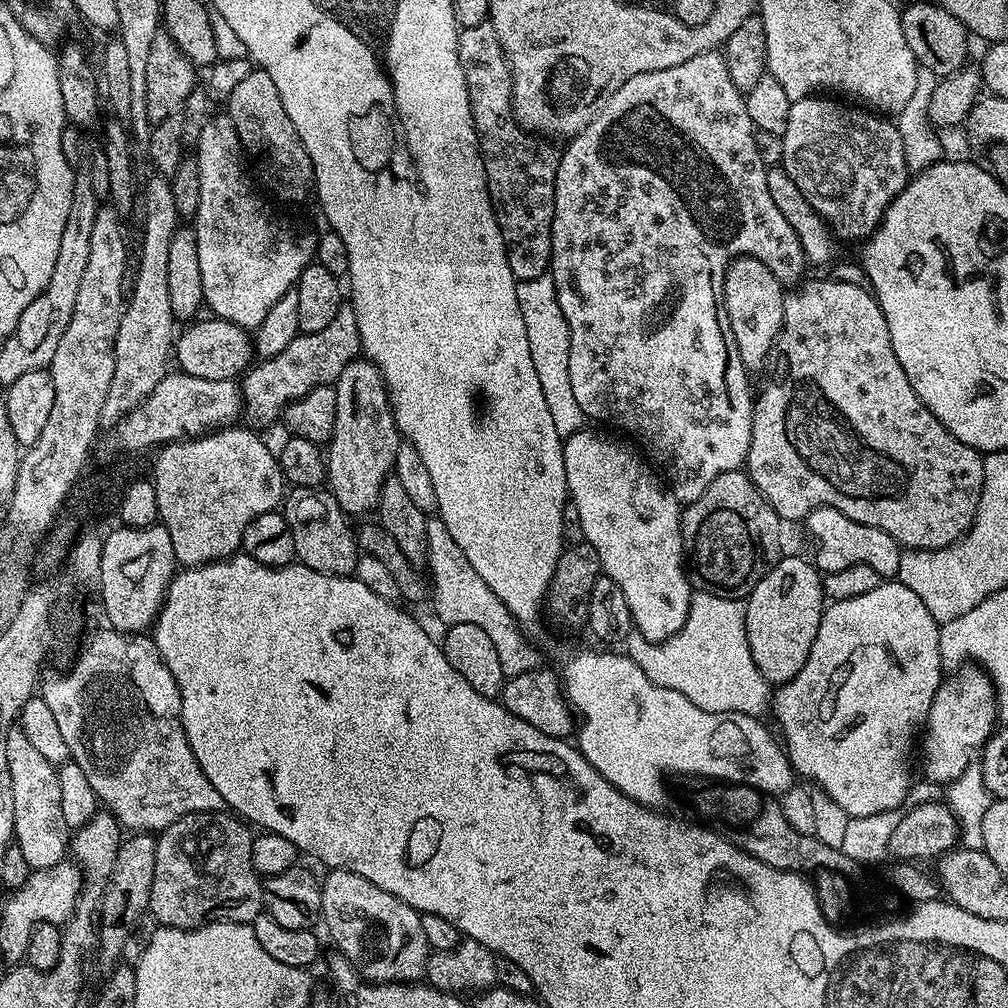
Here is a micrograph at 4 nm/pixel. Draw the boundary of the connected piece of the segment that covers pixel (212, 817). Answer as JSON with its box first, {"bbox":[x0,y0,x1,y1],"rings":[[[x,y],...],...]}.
{"bbox":[148,812,264,930],"rings":[[[195,812],[180,816],[170,826],[166,826],[159,835],[156,836],[156,853],[154,854],[154,886],[150,886],[150,902],[148,912],[155,918],[157,925],[165,928],[183,928],[191,930],[202,928],[205,924],[251,924],[257,920],[264,912],[264,889],[262,878],[254,870],[254,862],[250,858],[250,846],[254,832],[251,827],[239,815],[222,812]]]}

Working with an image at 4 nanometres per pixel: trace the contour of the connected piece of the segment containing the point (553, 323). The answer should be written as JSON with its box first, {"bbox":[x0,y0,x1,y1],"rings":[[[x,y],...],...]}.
{"bbox":[516,275,586,438],"rings":[[[551,275],[521,280],[516,285],[518,310],[522,310],[522,322],[526,322],[526,342],[530,342],[530,359],[534,361],[534,371],[546,398],[546,410],[554,418],[554,430],[561,438],[573,436],[585,427],[586,417],[582,406],[574,399],[574,389],[570,387],[570,330],[558,306],[556,284]]]}

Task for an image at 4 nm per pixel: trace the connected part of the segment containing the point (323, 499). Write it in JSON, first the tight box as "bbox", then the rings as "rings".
{"bbox":[282,488,360,575],"rings":[[[292,488],[282,501],[282,511],[294,534],[294,554],[299,563],[328,575],[353,575],[360,555],[347,515],[331,491],[324,488]]]}

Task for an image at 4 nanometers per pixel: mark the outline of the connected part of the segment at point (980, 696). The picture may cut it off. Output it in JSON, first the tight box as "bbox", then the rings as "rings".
{"bbox":[924,666,998,786],"rings":[[[961,666],[943,681],[934,694],[924,735],[924,772],[936,784],[947,786],[966,769],[973,767],[984,743],[998,724],[996,687],[979,666]]]}

